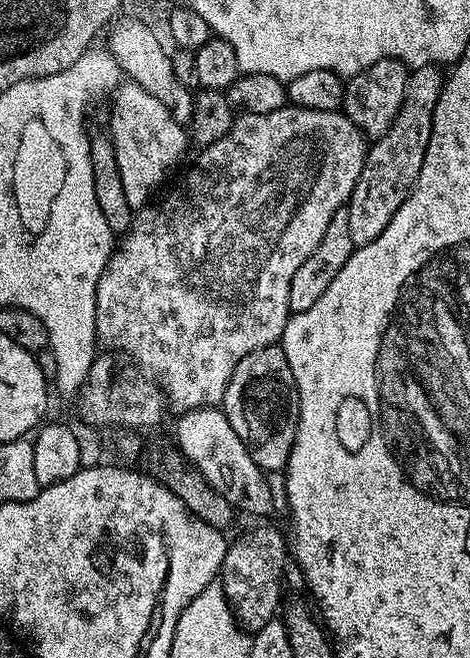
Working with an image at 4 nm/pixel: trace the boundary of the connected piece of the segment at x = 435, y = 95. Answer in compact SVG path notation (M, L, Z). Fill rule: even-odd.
M439 67L415 69L406 82L405 97L402 98L401 108L393 124L377 139L380 140L377 144L373 143L369 147L362 174L346 205L350 214L350 238L353 245L374 242L374 238L378 238L378 234L390 226L390 218L398 214L398 206L406 202L416 187L422 162L426 158L426 146L430 146L434 106L438 106L445 79L445 73Z

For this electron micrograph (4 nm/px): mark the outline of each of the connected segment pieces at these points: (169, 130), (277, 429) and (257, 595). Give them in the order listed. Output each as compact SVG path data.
M134 82L121 83L111 93L111 100L112 117L106 128L117 155L126 199L134 210L139 210L157 195L155 192L167 178L168 171L179 166L184 151L190 148L190 136L185 125L176 121L170 110L166 110L166 106L154 98L154 94L142 90L142 86Z
M279 343L254 350L246 354L242 362L238 362L226 386L222 411L234 434L238 434L238 438L244 443L244 451L250 454L261 472L287 469L290 450L294 446L298 430L300 399L290 362L286 362L286 354Z
M260 524L249 532L244 532L229 543L218 583L228 599L230 610L236 623L249 634L255 634L266 626L266 622L277 619L281 611L280 579L284 576L284 556L286 560L286 536L272 524Z

